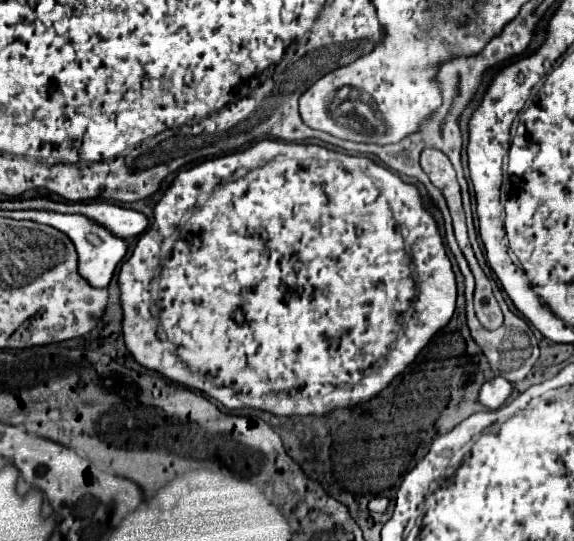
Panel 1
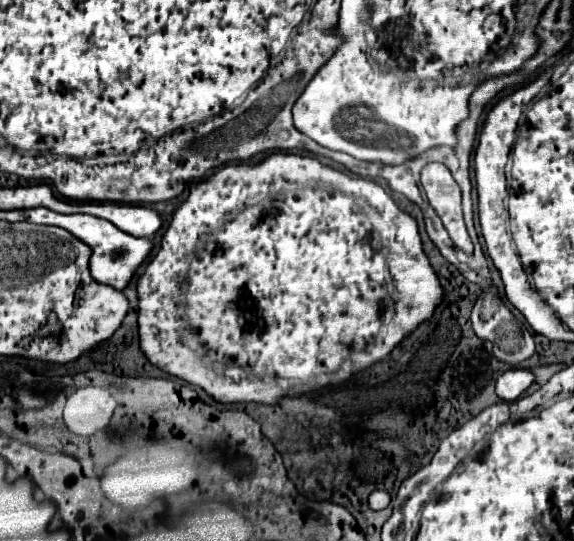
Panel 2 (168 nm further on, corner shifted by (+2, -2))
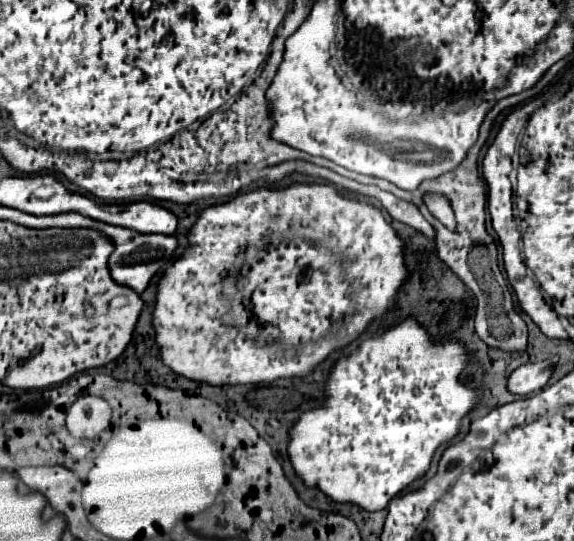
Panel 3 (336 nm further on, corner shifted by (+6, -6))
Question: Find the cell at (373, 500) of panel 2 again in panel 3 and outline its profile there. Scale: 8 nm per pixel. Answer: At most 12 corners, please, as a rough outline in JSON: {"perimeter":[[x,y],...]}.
{"perimeter":[[413,318],[327,378],[289,456],[367,512],[427,472],[479,392]]}

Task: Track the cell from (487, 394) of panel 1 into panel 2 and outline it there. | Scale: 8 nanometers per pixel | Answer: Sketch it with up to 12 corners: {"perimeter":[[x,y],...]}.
{"perimeter":[[523,368],[507,370],[497,380],[497,396],[517,400],[535,374]]}

